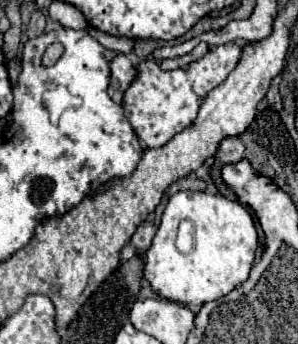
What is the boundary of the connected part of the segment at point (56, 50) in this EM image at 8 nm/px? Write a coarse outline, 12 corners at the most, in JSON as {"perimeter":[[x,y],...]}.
{"perimeter":[[54,43],[46,49],[42,65],[54,65],[64,47]]}

